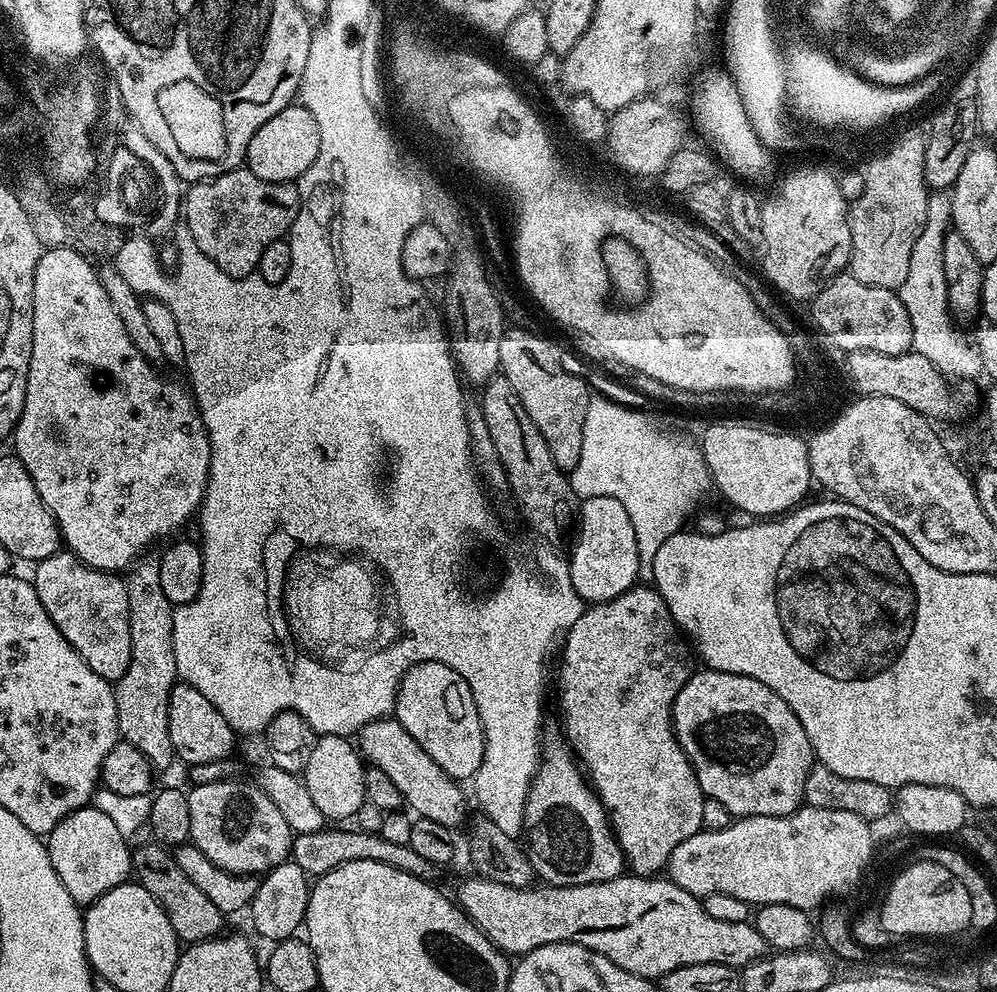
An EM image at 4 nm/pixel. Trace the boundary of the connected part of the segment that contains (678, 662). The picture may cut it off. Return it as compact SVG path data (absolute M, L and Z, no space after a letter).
M633 586L625 593L618 594L613 600L593 603L591 606L585 607L583 614L578 618L578 622L574 622L574 626L570 626L568 635L563 637L564 653L560 656L560 716L564 719L563 739L572 749L581 769L586 773L589 785L594 789L600 804L604 807L604 812L608 815L608 822L612 826L612 832L620 844L620 849L624 852L627 867L635 875L655 877L659 873L656 871L659 868L661 871L667 865L674 846L686 842L686 838L690 838L704 828L702 806L706 797L700 788L698 778L694 774L692 763L686 758L680 743L676 741L676 731L672 729L672 707L682 690L682 686L686 686L688 677L694 671L692 660L688 657L689 645L680 629L677 628L666 602L655 587L640 587Z

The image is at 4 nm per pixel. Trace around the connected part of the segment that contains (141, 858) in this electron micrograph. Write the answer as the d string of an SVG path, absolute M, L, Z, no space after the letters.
M155 842L147 843L140 849L137 847L132 853L134 876L139 884L160 903L166 918L170 918L170 926L174 930L177 941L190 945L221 935L222 913L218 910L218 906L214 906L214 902L210 902L210 898L206 898L206 894L202 894L202 890L198 890L198 886L194 886L194 882L186 878L186 874L182 874L173 853L167 847Z

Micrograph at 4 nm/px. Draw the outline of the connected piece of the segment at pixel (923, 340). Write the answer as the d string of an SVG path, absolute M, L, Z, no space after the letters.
M936 190L928 197L926 222L914 250L910 250L910 274L898 290L906 314L910 314L912 331L912 351L922 354L934 362L934 366L946 378L956 382L972 382L981 375L979 350L975 343L963 332L961 325L953 320L946 298L946 270L942 270L942 242L952 228L952 197L947 191Z

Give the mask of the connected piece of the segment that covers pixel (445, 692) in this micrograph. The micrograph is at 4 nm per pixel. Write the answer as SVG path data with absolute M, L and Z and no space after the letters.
M427 660L421 664L416 664L400 680L400 689L396 691L396 707L394 709L394 718L446 770L446 774L451 776L457 782L471 781L475 777L478 766L482 764L484 757L484 727L480 721L480 711L476 708L474 698L470 694L470 686L450 666L446 666L437 660Z

